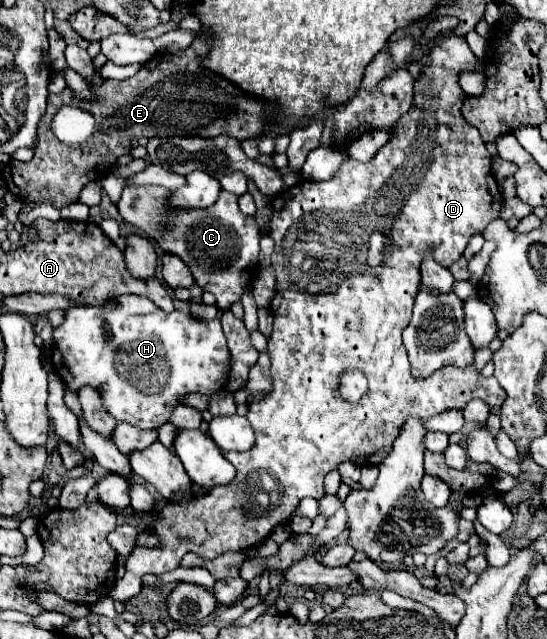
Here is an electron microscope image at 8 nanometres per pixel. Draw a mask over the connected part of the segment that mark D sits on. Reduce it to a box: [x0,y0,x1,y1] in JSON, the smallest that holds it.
[111,17,505,601]

